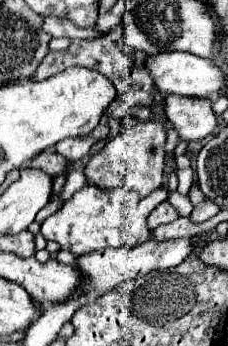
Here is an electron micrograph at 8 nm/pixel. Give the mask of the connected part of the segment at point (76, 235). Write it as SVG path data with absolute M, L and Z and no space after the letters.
M89 184L79 192L75 192L73 198L65 202L59 212L49 216L41 224L41 234L45 236L45 240L53 240L61 248L71 250L73 254L87 254L103 248L135 246L151 236L151 232L145 228L145 220L149 212L163 200L165 200L165 186L159 186L149 196L139 196L129 186L103 190Z

